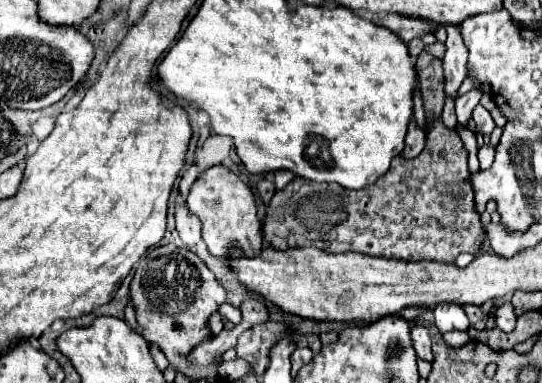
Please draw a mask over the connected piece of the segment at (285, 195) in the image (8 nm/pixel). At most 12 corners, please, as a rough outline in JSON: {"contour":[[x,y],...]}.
{"contour":[[442,119],[390,183],[296,177],[278,251],[454,263],[484,241],[468,153]]}

